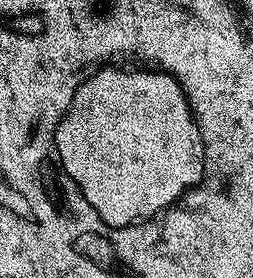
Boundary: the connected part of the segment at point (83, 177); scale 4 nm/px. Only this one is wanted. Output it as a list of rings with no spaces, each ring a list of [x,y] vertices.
[[[107,57],[107,61],[99,61],[95,65],[93,75],[89,75],[77,87],[77,95],[73,95],[73,103],[69,103],[69,111],[65,111],[63,118],[55,124],[55,153],[71,153],[67,161],[67,185],[87,185],[87,193],[95,193],[95,209],[99,209],[99,225],[103,229],[127,229],[137,223],[145,223],[150,217],[158,217],[164,209],[171,208],[182,198],[183,194],[190,191],[204,175],[203,171],[203,140],[201,131],[195,122],[195,116],[191,113],[191,108],[187,102],[187,94],[177,83],[177,79],[171,75],[171,69],[160,67],[158,63],[144,63],[139,57]]]

